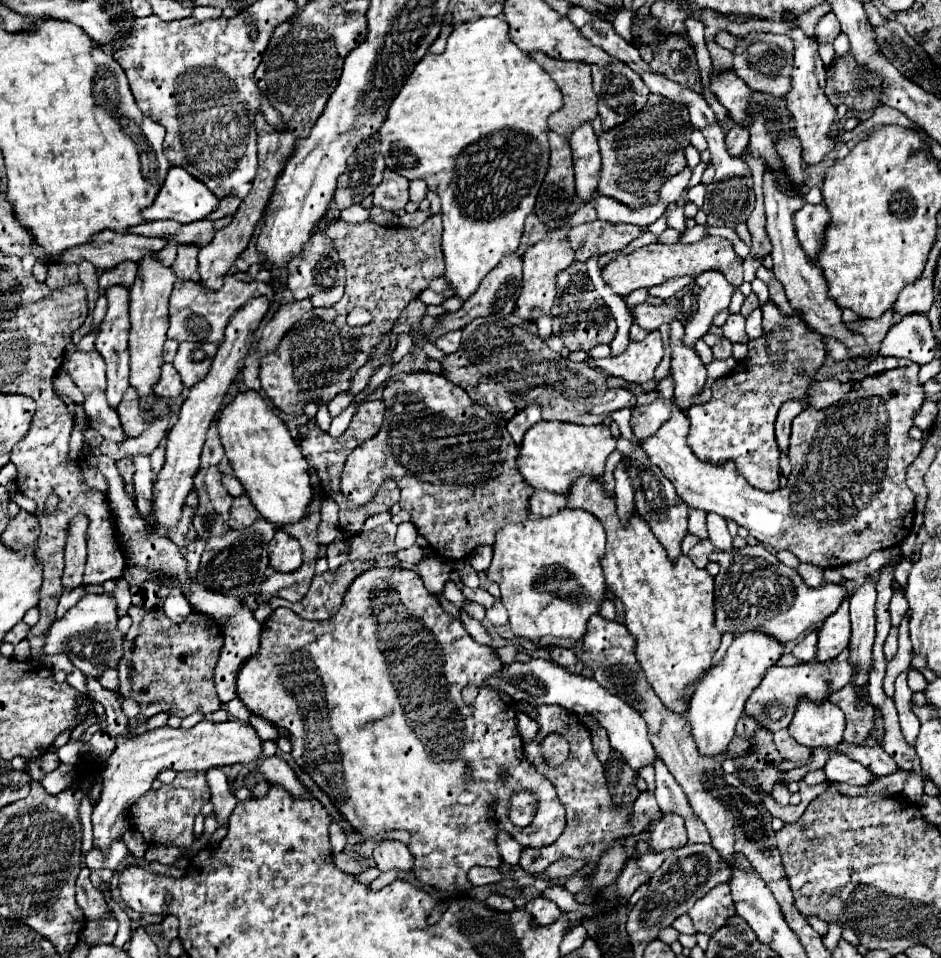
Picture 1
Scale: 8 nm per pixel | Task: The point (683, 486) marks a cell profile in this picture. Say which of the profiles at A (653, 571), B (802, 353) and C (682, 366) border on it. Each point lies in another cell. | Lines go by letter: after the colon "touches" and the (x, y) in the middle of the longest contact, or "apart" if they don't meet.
A: apart
B: touches (722, 463)
C: touches (680, 409)

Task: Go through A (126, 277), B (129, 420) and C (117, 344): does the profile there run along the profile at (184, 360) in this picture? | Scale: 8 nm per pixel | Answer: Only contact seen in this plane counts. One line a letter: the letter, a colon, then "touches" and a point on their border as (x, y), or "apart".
A: apart
B: apart
C: apart

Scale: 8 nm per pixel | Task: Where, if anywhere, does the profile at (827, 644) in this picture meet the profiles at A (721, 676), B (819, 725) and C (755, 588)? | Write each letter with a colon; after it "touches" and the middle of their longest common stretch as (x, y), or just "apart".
A: apart
B: apart
C: touches (832, 613)

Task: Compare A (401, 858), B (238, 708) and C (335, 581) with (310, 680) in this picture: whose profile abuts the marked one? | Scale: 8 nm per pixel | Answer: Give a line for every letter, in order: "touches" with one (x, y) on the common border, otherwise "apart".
A: touches (411, 855)
B: touches (244, 705)
C: touches (343, 596)

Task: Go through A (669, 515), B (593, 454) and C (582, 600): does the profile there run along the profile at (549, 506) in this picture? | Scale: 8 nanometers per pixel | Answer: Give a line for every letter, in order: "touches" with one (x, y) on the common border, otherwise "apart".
A: apart
B: touches (550, 491)
C: touches (548, 516)

